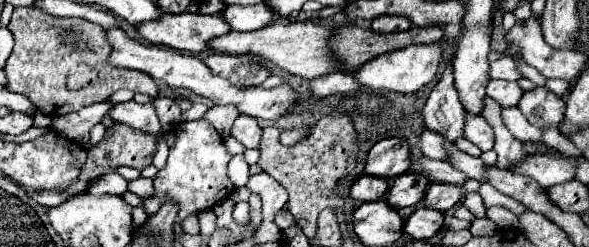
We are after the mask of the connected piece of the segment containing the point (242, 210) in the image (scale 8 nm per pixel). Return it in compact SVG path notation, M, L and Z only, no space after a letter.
M236 204L234 206L234 222L244 228L250 224L250 204Z

